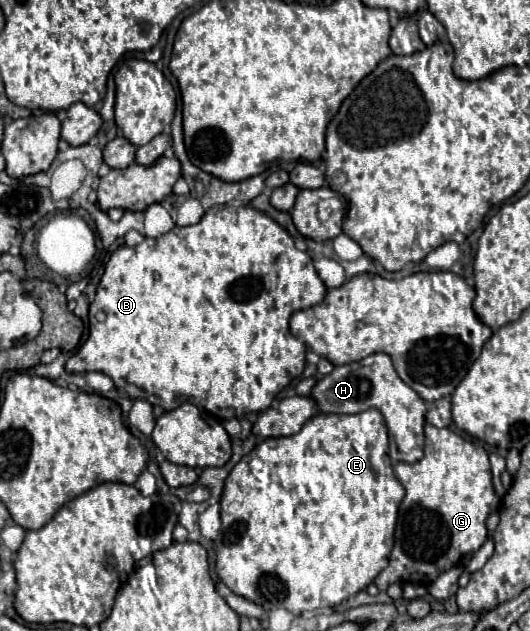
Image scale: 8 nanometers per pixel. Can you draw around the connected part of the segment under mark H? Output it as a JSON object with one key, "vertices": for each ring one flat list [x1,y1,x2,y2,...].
{"vertices":[[373,353,363,361,335,367,329,375,317,381,317,385,311,391,311,397,315,399,315,403,323,413,359,413,361,409,369,409,369,407,379,409,389,429,391,461,415,463,423,457,423,439,425,439,423,425,425,425,427,405,409,385,405,385,399,379,389,355]]}

